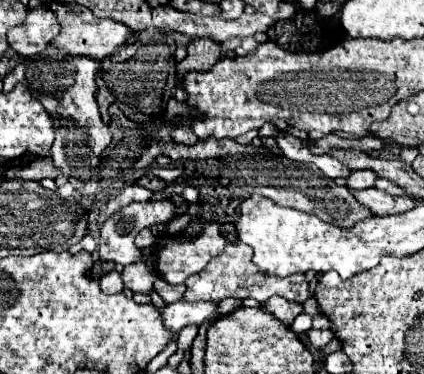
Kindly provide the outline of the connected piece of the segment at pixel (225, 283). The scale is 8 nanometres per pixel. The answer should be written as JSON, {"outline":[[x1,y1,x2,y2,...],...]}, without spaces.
{"outline":[[236,241,236,243,226,243,224,251,216,257,210,259,210,263,206,265,204,271,192,275,186,281,186,293,184,299,186,301,222,301,226,297,236,297,236,299,246,299,246,297,254,297,260,303,264,303,264,299,272,297,272,295,280,295,288,301,296,301,296,303,304,303,310,297,310,287,308,281,302,273,296,275,288,275,288,277,276,277,276,275,266,275,262,273,254,263,252,263,252,247]]}

